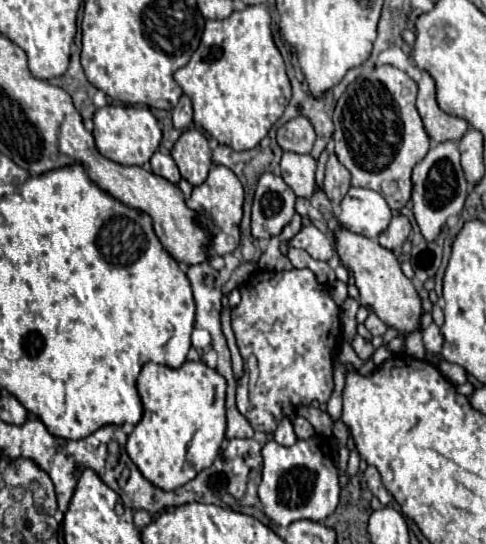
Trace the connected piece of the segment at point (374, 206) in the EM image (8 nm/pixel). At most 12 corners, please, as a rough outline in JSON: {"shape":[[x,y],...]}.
{"shape":[[349,188],[337,220],[377,238],[391,208],[375,190]]}

